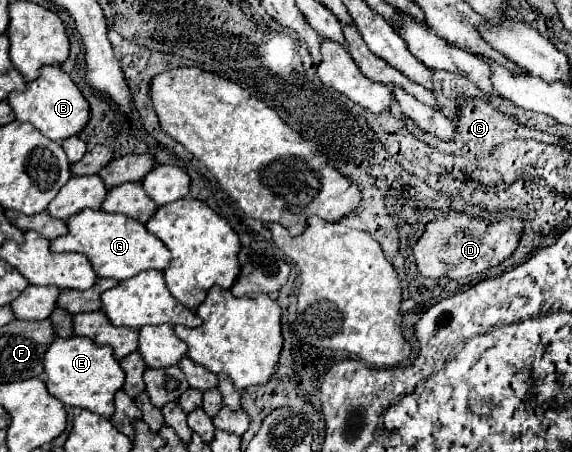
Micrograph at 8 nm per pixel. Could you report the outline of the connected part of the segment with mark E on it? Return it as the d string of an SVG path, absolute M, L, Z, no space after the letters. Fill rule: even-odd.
M84 336L56 338L44 354L44 374L48 392L66 406L86 408L94 414L110 418L114 412L112 396L124 384L124 370L112 356L110 346L98 346Z

